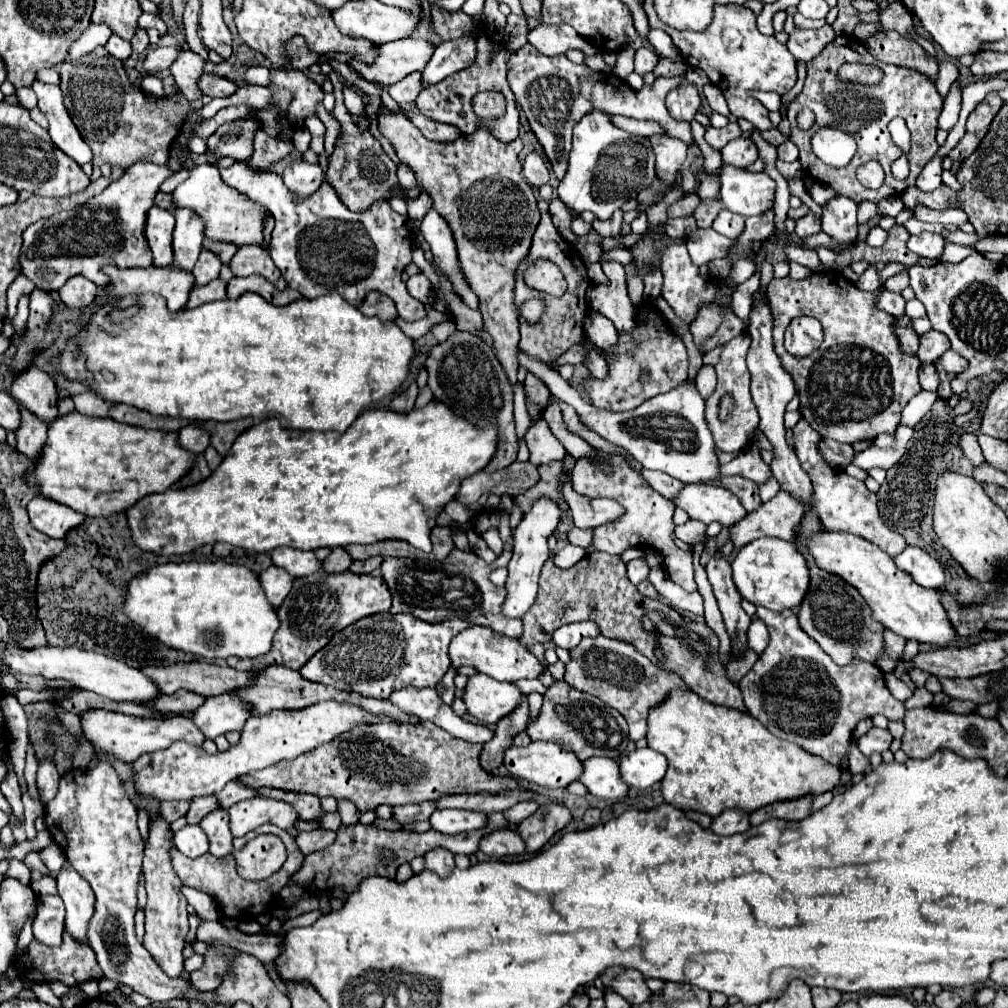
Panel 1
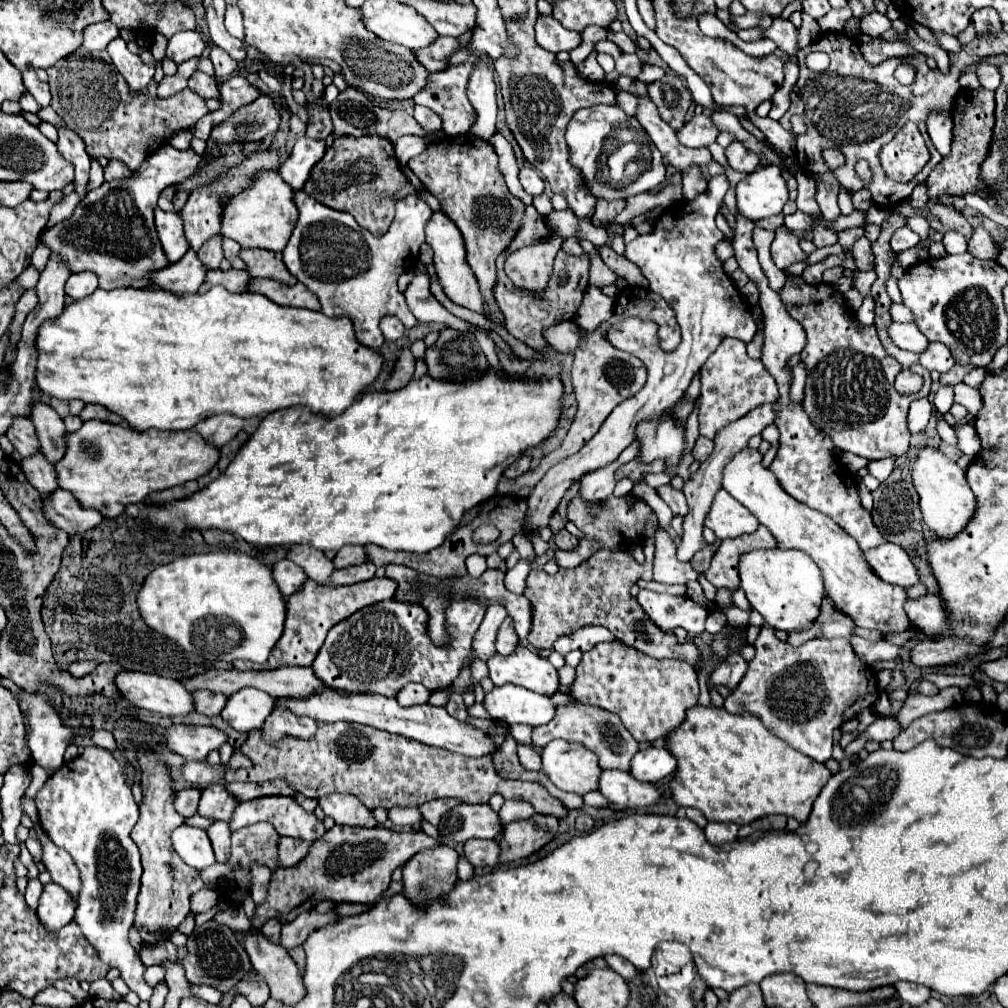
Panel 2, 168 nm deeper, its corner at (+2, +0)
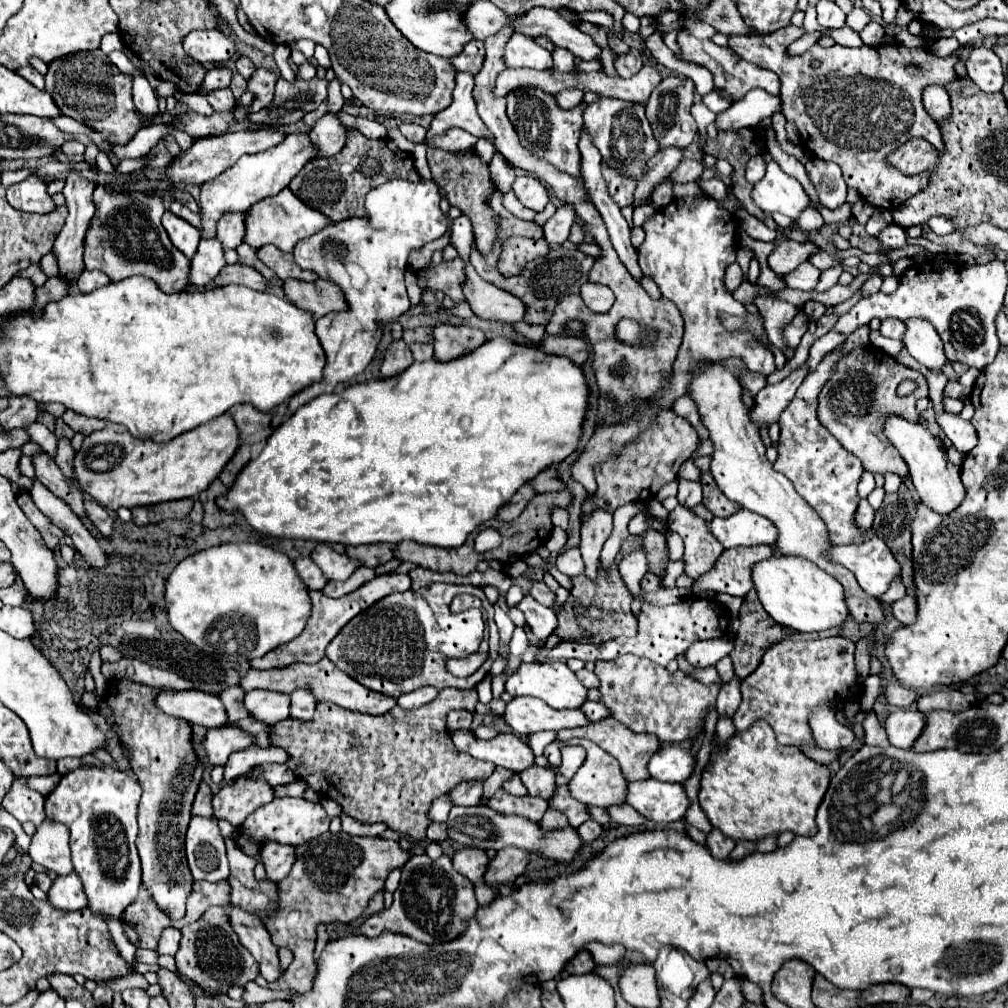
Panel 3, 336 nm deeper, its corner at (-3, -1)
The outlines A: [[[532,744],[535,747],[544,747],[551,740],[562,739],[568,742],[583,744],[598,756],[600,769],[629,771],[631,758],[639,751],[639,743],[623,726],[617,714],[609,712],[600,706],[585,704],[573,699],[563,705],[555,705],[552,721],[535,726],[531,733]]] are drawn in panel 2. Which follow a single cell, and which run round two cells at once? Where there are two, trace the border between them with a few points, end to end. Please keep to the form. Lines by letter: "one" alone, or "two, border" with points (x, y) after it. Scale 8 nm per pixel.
A: one

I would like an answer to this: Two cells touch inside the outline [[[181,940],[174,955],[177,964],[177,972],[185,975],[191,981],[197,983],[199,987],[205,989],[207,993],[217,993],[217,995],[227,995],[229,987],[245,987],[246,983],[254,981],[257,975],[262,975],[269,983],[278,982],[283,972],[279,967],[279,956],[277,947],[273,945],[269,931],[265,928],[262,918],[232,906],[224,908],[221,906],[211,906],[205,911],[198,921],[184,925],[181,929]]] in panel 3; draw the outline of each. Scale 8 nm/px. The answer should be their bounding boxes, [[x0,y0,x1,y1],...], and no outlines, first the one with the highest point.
[[174,906,260,995],[226,906,283,983]]

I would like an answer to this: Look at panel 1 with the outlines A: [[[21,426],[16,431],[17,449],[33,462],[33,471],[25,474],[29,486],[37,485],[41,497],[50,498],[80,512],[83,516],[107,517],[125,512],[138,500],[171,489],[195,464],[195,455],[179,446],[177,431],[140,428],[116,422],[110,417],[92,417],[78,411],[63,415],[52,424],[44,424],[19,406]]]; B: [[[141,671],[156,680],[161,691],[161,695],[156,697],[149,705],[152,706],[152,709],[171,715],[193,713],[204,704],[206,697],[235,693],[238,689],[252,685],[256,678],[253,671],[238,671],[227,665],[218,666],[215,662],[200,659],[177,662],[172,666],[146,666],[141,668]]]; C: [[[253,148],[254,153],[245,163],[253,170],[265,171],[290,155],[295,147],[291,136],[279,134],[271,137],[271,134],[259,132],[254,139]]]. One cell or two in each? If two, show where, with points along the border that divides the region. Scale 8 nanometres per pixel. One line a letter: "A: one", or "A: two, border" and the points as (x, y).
A: two, border (49, 425), (46, 428), (45, 442), (34, 464)
B: two, border (161, 694), (172, 693), (177, 689), (183, 688), (200, 693), (205, 697)
C: one

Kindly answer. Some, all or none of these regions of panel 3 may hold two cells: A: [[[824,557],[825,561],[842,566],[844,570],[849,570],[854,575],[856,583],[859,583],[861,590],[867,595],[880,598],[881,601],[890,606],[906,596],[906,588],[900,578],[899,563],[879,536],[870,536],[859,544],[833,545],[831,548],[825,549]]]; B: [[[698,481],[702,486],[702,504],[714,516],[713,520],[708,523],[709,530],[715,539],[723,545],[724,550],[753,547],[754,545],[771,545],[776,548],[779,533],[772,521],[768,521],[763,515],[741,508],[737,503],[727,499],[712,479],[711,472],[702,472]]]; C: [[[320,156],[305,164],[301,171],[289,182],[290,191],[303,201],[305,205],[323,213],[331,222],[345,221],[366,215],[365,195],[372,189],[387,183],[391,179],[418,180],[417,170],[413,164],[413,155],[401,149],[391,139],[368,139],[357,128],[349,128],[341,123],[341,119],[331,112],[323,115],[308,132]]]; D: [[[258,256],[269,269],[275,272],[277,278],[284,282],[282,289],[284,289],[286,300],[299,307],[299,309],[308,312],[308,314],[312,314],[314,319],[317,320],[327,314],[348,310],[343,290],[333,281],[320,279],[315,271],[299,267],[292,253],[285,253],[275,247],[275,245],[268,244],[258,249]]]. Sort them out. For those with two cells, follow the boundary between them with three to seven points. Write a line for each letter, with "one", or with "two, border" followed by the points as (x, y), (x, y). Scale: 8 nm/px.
A: two, border (899, 576), (897, 575), (888, 584), (880, 598)
B: two, border (742, 508), (726, 517), (714, 517)
C: two, border (350, 128), (347, 131), (344, 144), (337, 152), (319, 157)
D: two, border (319, 279), (305, 281), (288, 278), (284, 282)

